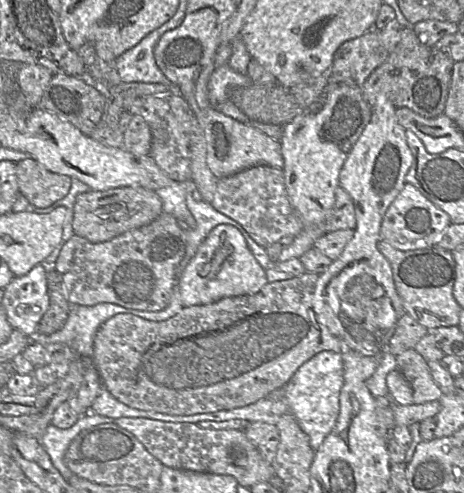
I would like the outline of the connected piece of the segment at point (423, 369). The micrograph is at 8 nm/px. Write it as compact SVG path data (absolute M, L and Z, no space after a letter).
M408 349L396 356L397 369L410 383L413 390L413 404L439 401L443 393L435 384L428 362L414 349Z

